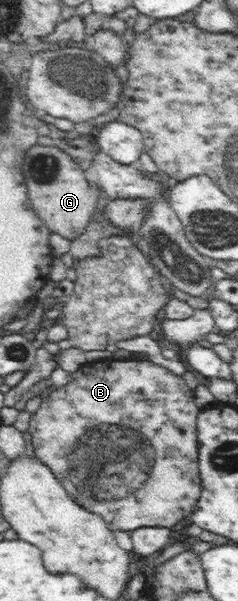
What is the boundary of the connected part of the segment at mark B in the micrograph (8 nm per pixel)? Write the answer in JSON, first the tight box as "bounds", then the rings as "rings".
{"bounds":[28,357,202,532],"rings":[[[132,357],[104,365],[96,363],[89,369],[82,367],[70,373],[67,384],[54,387],[31,416],[28,431],[35,457],[50,467],[75,503],[90,514],[100,515],[112,532],[173,527],[194,512],[199,491],[202,492],[196,424],[200,408],[193,398],[194,392],[181,376],[151,360]]]}

